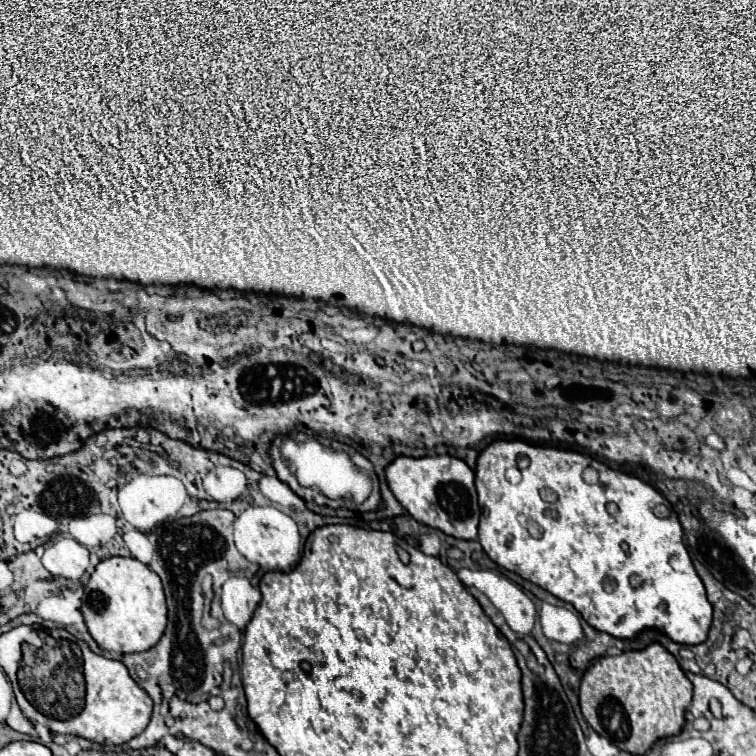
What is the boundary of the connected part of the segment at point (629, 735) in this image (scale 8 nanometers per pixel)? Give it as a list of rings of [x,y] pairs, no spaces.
[[[658,643],[648,645],[644,651],[596,659],[580,685],[580,707],[588,725],[620,751],[632,755],[644,755],[662,737],[678,735],[684,727],[684,713],[690,701],[692,683],[678,661]]]

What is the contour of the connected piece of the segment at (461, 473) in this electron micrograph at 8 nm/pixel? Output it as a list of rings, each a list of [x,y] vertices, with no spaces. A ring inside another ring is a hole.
[[[444,455],[442,459],[398,457],[386,467],[386,479],[394,497],[418,523],[462,541],[478,539],[480,505],[474,487],[474,471],[464,461],[450,455]],[[452,497],[458,497],[458,503],[452,503]]]

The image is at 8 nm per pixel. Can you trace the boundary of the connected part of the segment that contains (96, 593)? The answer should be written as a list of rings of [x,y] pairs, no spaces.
[[[110,557],[96,565],[90,581],[84,587],[80,611],[84,615],[84,623],[90,631],[90,635],[98,643],[98,647],[104,651],[118,651],[122,655],[144,653],[144,651],[152,649],[162,639],[162,635],[166,631],[166,621],[168,621],[168,609],[166,609],[166,599],[164,599],[164,589],[162,589],[160,577],[132,557]]]

